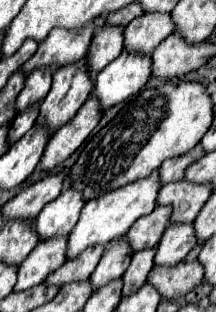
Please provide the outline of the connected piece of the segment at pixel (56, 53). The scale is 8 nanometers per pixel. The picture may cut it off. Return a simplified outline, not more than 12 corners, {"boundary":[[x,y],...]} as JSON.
{"boundary":[[106,18],[72,30],[52,28],[38,52],[22,66],[60,68],[82,60],[94,30]]}

